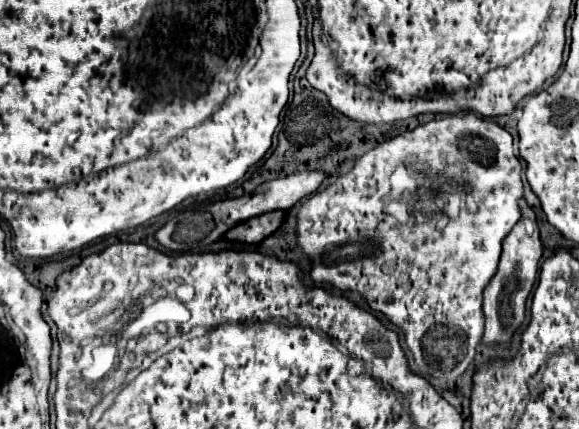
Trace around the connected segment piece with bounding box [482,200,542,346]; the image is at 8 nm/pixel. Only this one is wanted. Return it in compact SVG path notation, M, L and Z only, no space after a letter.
M522 200L522 218L512 228L512 232L506 236L506 240L502 242L502 256L500 256L498 272L490 280L490 284L484 288L486 324L484 324L482 344L486 344L486 346L492 346L492 344L510 346L512 344L514 332L522 326L522 322L526 318L526 298L536 282L540 258L542 258L542 242L540 242L540 234L538 234L536 214Z

